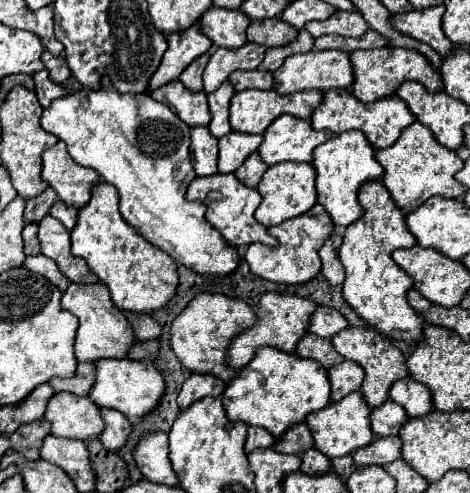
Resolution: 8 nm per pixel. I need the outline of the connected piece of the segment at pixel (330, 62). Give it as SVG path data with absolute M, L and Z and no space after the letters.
M308 51L308 53L298 53L292 55L284 61L284 65L274 73L274 91L288 95L288 93L298 93L316 89L326 92L331 88L350 89L354 83L352 75L352 65L348 59L348 53L344 51Z

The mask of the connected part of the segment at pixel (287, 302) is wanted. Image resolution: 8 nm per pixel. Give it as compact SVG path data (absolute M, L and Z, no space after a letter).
M266 293L260 299L258 323L250 331L244 331L244 335L234 339L234 343L230 343L230 351L228 351L230 365L238 367L238 369L246 367L254 359L254 353L260 347L276 347L286 353L296 353L296 345L308 331L310 317L316 309L318 309L318 305L306 297L296 297L296 295L288 295L288 293Z

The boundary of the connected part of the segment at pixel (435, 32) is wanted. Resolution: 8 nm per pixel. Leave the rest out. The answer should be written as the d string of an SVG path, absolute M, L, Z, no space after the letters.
M436 5L420 11L408 11L408 13L394 13L390 17L390 23L402 35L428 43L440 55L446 55L446 51L454 49L454 43L450 43L450 39L444 37L440 27L442 25L440 15L444 15L444 5Z

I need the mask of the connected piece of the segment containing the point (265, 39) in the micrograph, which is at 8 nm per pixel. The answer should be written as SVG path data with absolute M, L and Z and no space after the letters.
M264 19L264 21L252 21L248 27L248 41L254 41L264 47L280 47L294 41L298 35L298 29L290 27L282 19Z

